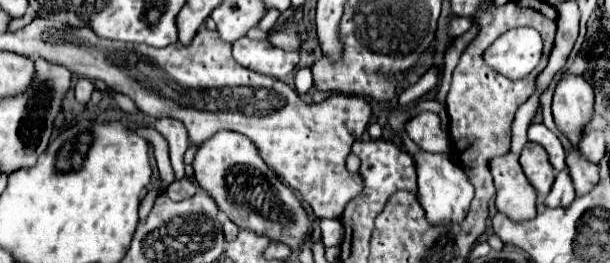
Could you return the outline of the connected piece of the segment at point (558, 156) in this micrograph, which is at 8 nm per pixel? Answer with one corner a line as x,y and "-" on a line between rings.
532,123
532,125
528,127
528,139
540,143
540,145
546,149
546,153
550,155
550,163
552,163
552,167
554,167
556,171
566,169
566,161
564,161
564,159
566,159
566,151
564,151
560,139
558,139
546,125
542,125
542,123

